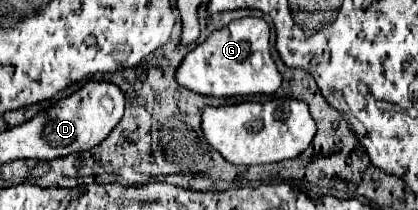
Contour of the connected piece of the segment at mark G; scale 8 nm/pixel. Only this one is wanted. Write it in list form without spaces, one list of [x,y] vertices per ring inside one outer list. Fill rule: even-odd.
[[[241,18],[241,20],[233,20],[231,24],[227,24],[221,30],[211,32],[211,36],[203,42],[197,44],[179,64],[179,68],[175,70],[175,80],[197,94],[203,96],[215,96],[215,98],[231,98],[231,96],[253,96],[253,94],[273,94],[279,90],[281,86],[281,74],[277,72],[277,66],[271,58],[269,52],[269,24],[261,18]]]

